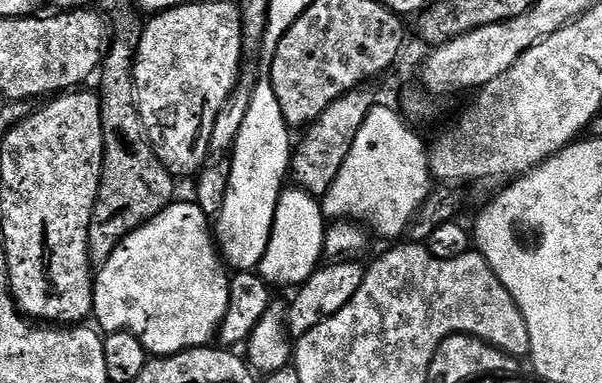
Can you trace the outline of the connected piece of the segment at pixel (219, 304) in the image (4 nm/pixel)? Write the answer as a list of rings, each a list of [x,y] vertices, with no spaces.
[[[179,199],[170,203],[151,221],[133,230],[94,276],[93,317],[97,319],[96,326],[105,333],[130,331],[153,357],[168,357],[193,347],[210,346],[230,301],[231,277],[225,273],[226,268],[216,249],[209,217],[198,203],[189,201]]]

